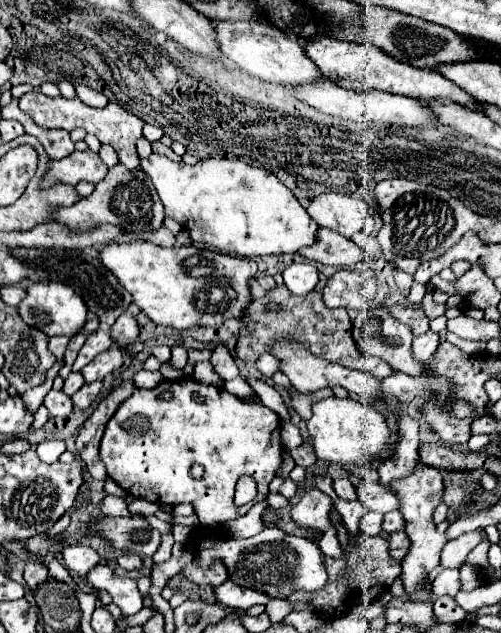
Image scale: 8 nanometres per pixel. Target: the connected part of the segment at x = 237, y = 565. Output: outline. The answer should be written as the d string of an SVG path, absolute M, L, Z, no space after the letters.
M264 528L260 534L246 540L214 540L202 542L202 550L196 554L200 566L210 566L214 560L222 560L228 568L230 580L240 586L248 586L276 596L290 596L296 590L318 590L326 584L326 570L322 564L322 550L308 538L290 536L278 528Z

